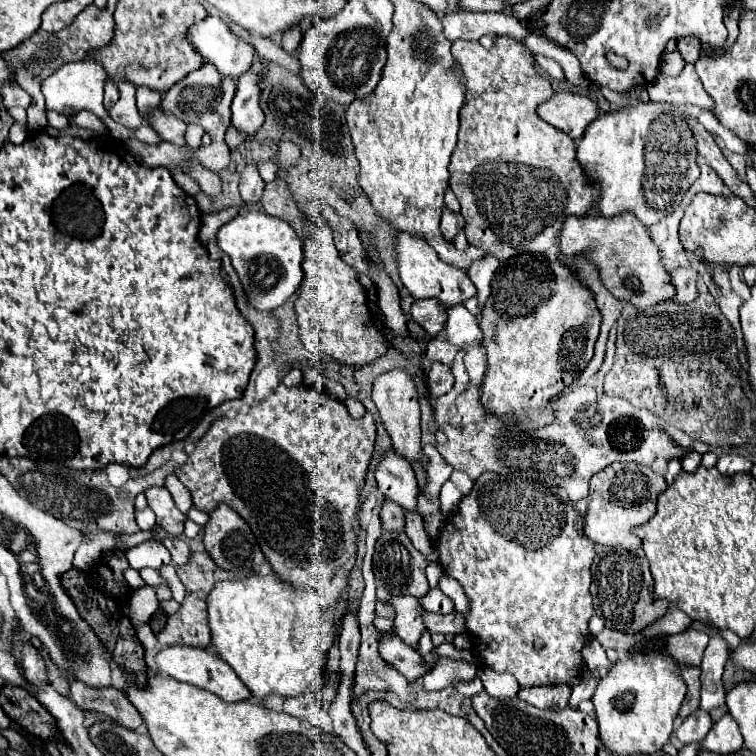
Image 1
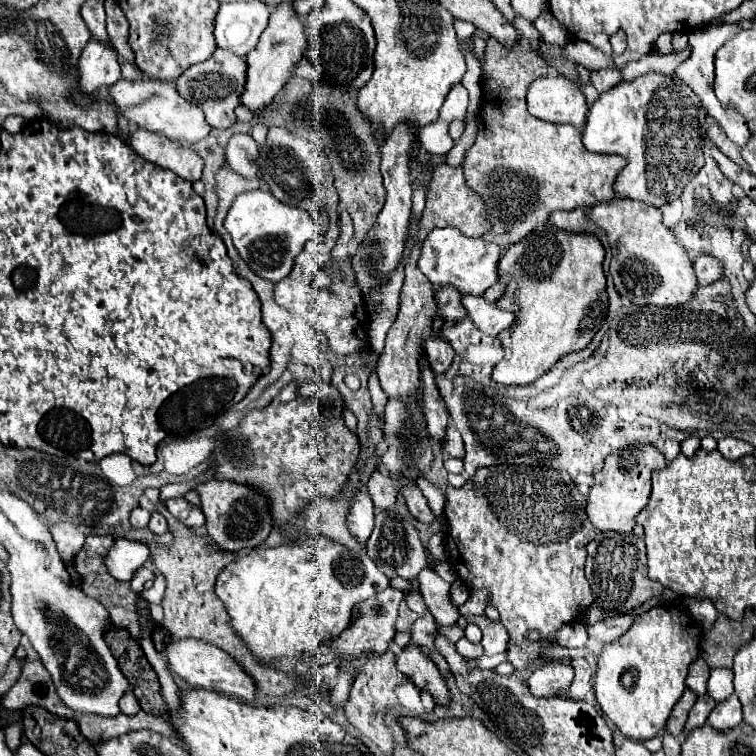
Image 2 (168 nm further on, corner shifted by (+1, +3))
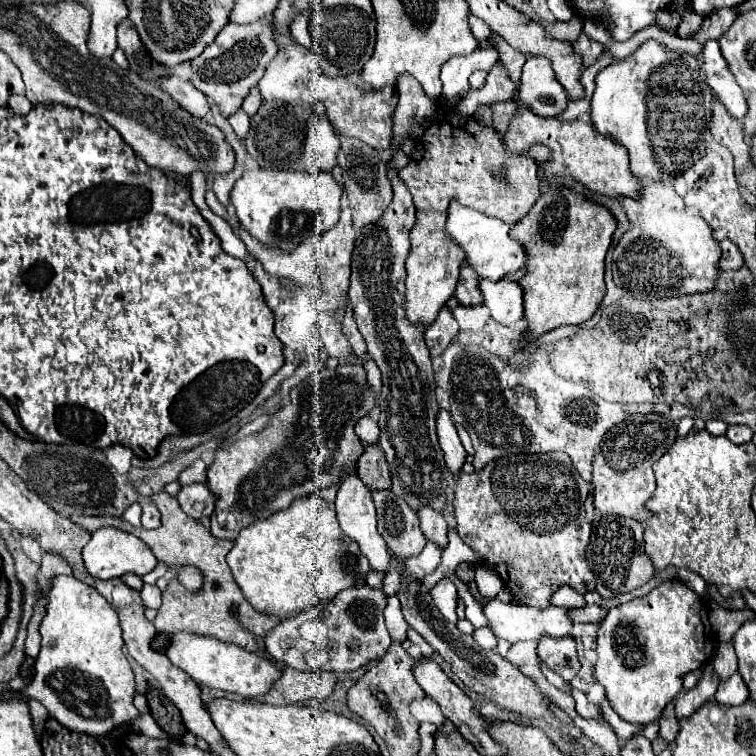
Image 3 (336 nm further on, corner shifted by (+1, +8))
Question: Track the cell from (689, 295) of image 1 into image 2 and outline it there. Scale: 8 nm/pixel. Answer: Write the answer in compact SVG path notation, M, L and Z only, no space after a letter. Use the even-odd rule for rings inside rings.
M701 254L695 258L695 274L697 274L699 284L717 282L719 278L723 278L723 264L715 256Z

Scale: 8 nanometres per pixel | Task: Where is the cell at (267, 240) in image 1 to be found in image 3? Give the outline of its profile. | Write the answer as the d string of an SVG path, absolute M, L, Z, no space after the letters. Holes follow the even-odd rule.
M247 171L231 191L231 205L245 231L259 243L281 249L283 241L291 243L291 251L313 235L329 231L339 219L339 201L343 189L333 181L331 173L305 175L301 171Z

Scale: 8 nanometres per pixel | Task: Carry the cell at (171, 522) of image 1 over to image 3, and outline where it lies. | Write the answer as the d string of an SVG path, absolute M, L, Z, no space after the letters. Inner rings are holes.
M195 483L189 487L183 487L177 493L177 501L181 505L181 509L193 517L193 519L201 519L201 517L209 517L215 509L215 497L213 493L207 489L205 483Z

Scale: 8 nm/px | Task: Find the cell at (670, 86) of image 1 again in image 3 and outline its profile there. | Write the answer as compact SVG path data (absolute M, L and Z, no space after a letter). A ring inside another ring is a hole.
M707 41L699 53L699 61L705 73L705 81L713 89L713 95L725 105L733 119L741 119L747 113L745 95L729 73L727 63L719 51L719 43Z

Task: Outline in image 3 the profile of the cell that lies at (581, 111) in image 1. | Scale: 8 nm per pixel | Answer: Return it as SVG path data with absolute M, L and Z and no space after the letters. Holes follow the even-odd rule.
M527 55L527 63L523 65L519 99L539 117L559 117L571 101L563 85L555 79L551 63L535 55Z

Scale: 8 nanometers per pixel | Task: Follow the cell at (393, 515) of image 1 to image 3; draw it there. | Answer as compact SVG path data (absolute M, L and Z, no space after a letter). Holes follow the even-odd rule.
M367 445L365 453L357 461L357 477L371 489L383 491L391 487L391 475L383 451L377 445Z

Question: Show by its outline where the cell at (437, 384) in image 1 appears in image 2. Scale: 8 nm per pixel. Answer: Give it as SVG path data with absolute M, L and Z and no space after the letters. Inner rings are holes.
M431 336L425 342L425 354L427 354L427 362L435 374L447 372L447 368L451 366L451 360L455 356L451 344L443 336Z

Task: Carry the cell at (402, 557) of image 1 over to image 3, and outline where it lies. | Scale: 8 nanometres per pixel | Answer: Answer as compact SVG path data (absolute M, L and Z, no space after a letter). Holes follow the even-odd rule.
M391 489L375 491L373 501L377 507L377 531L385 539L387 551L401 561L419 555L427 539L419 529L417 513Z

